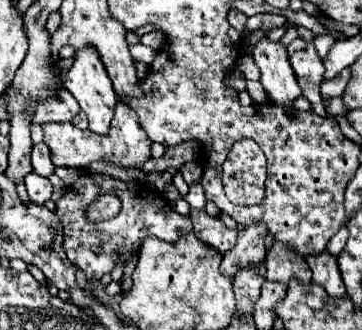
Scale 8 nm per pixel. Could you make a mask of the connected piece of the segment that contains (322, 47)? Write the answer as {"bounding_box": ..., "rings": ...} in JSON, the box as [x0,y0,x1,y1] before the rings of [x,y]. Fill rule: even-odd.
{"bounding_box":[313,35,335,61],"rings":[[[319,35],[319,37],[315,37],[313,45],[315,45],[315,49],[317,49],[321,61],[325,61],[325,57],[329,55],[329,49],[333,47],[333,43],[335,43],[333,37],[327,37],[327,35]]]}

